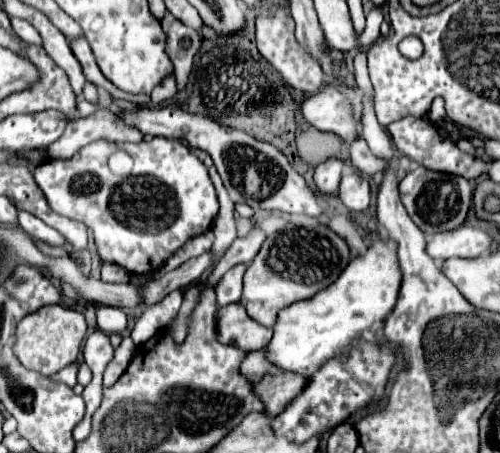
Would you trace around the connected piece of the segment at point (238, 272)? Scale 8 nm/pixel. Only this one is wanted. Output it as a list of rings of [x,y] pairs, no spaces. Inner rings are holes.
[[[236,265],[234,269],[230,269],[230,271],[216,283],[216,301],[218,301],[220,307],[240,301],[244,271],[246,271],[246,265]]]

